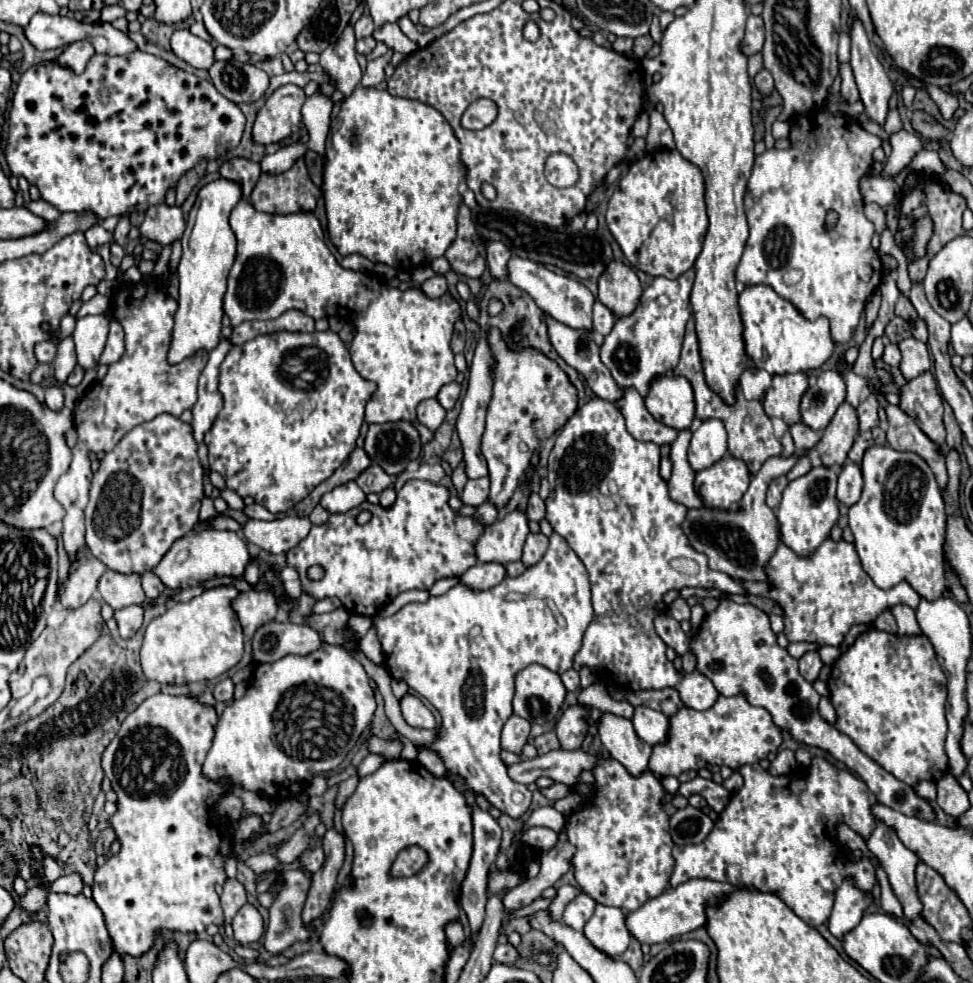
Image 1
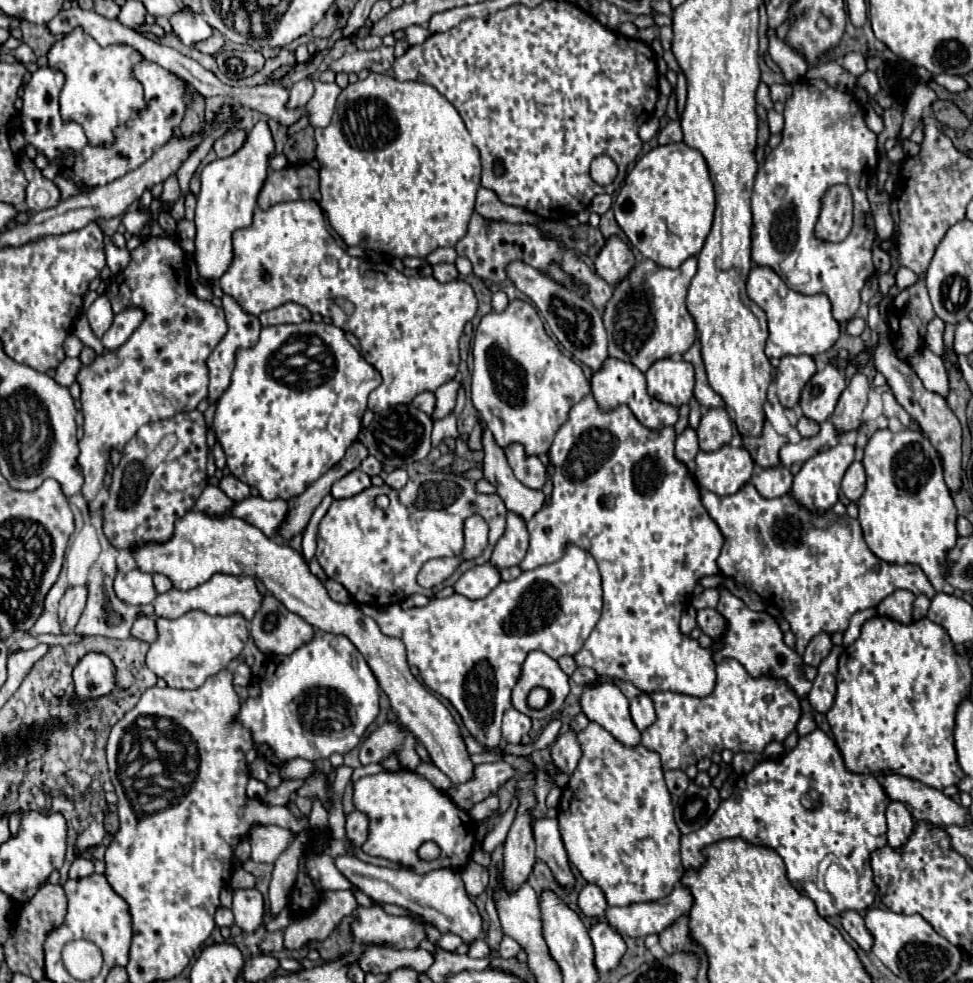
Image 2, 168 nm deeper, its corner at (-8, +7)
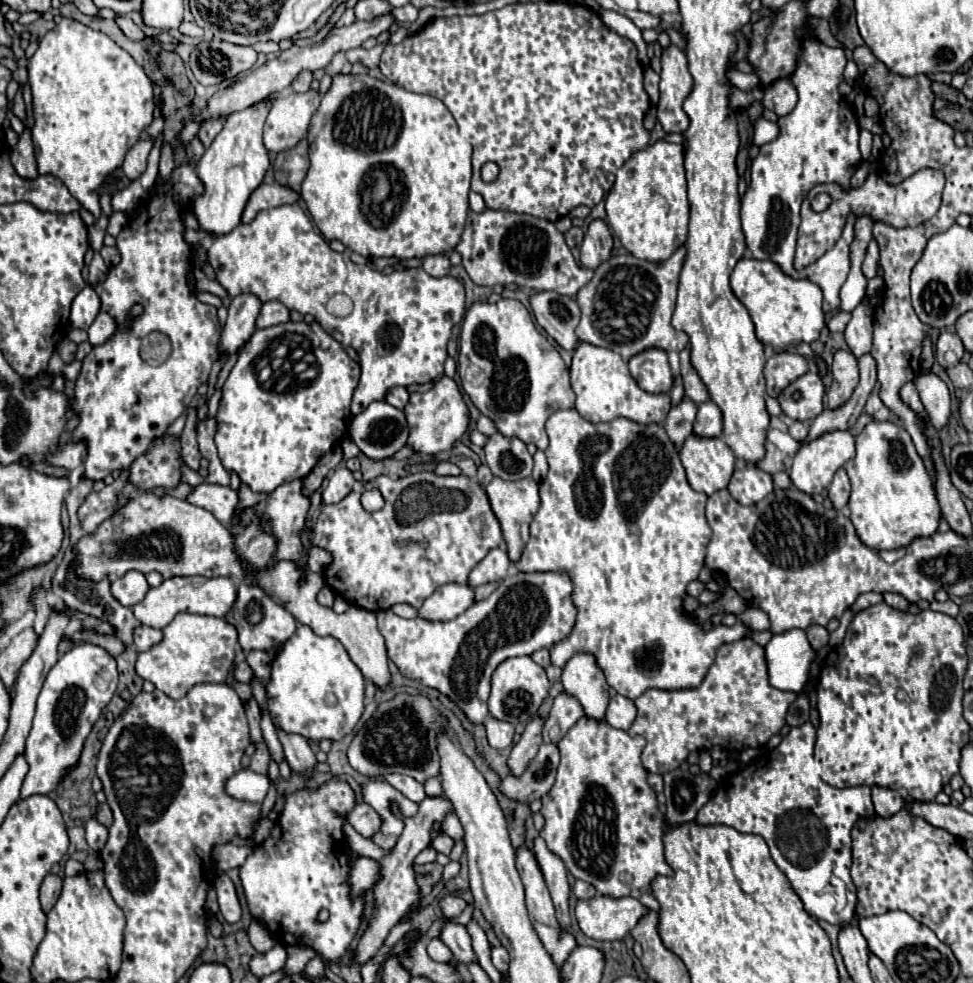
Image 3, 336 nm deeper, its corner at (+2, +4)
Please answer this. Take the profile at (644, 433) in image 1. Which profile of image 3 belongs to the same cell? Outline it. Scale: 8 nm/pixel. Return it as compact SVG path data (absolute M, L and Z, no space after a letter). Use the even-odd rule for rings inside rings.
M581 343L577 351L573 353L571 387L577 395L575 409L581 413L583 419L591 423L613 421L617 417L625 417L641 425L663 423L671 409L669 395L653 395L637 387L635 379L631 377L627 369L627 363L621 359L619 353L613 353L609 349L595 347L589 343Z

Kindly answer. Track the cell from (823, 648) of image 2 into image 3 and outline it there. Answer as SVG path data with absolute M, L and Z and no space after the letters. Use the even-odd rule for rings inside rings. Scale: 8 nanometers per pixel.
M811 625L809 629L805 629L805 633L807 633L807 637L809 637L809 645L811 645L815 651L819 651L821 647L825 647L827 641L829 641L829 633L827 633L827 629L821 627L821 625Z

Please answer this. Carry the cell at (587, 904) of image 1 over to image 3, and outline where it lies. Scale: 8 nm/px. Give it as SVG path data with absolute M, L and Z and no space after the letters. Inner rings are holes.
M575 881L573 893L575 893L575 895L577 895L577 899L581 899L581 901L589 901L591 897L595 897L595 895L597 895L595 887L593 887L593 885L589 885L589 883L585 883L585 881Z

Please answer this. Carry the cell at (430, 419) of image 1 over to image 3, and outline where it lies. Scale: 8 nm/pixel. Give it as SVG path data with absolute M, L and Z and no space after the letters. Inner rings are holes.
M395 387L389 391L387 399L385 399L389 405L397 407L397 409L403 409L407 403L409 403L409 391L405 387Z

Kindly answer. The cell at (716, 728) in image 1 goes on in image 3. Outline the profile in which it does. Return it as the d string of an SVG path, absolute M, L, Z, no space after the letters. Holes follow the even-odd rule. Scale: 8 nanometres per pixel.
M743 637L717 649L717 657L699 687L681 691L649 689L635 699L637 719L627 733L645 737L647 745L641 761L649 773L663 775L677 769L691 751L711 749L715 745L727 751L763 747L769 737L781 731L787 709L795 699L795 693L781 693L781 689L769 685L765 649L751 637Z

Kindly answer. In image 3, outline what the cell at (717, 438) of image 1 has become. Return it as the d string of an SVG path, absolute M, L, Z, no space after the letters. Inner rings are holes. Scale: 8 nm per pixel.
M713 401L701 403L693 425L693 433L697 437L721 437L721 431L723 431L723 419L719 407Z

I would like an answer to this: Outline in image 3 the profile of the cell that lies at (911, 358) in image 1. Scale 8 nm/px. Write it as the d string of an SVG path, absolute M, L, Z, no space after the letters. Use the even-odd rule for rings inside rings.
M921 373L917 375L917 379L913 381L919 397L927 409L927 415L931 419L931 423L937 429L943 429L943 425L947 423L949 415L951 415L951 399L949 399L949 389L947 385L935 375L935 373Z

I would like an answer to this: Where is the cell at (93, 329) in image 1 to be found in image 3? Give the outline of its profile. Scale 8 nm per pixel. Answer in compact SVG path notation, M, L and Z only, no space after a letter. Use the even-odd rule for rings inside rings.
M85 287L71 305L71 323L79 329L89 329L89 325L95 321L99 313L99 297L93 291L93 287Z

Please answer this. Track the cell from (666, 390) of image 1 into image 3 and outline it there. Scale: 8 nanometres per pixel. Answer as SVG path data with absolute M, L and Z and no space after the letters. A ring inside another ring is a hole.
M647 349L629 359L629 371L637 385L653 395L669 393L673 387L673 373L667 353L661 349Z

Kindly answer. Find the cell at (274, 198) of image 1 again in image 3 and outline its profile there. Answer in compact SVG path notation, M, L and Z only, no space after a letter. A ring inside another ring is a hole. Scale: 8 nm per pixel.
M261 183L251 193L247 207L243 211L241 223L253 221L253 217L263 209L271 209L271 207L279 207L279 205L287 205L287 203L297 203L299 199L301 199L301 195L289 187L283 187L279 183Z

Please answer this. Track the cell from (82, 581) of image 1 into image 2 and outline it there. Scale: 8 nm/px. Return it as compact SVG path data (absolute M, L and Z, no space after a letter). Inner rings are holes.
M83 586L69 588L65 592L65 596L61 598L59 624L61 624L63 634L71 634L73 628L77 626L77 622L81 618L81 612L85 608L85 600L87 600L87 590L83 590Z

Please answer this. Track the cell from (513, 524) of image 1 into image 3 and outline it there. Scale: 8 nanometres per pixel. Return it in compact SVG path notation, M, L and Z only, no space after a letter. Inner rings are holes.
M499 545L495 549L491 549L487 553L487 557L471 571L469 585L477 587L477 585L483 585L489 581L501 581L507 575L509 565L511 565L511 561L509 561L507 549L505 549L505 545Z

